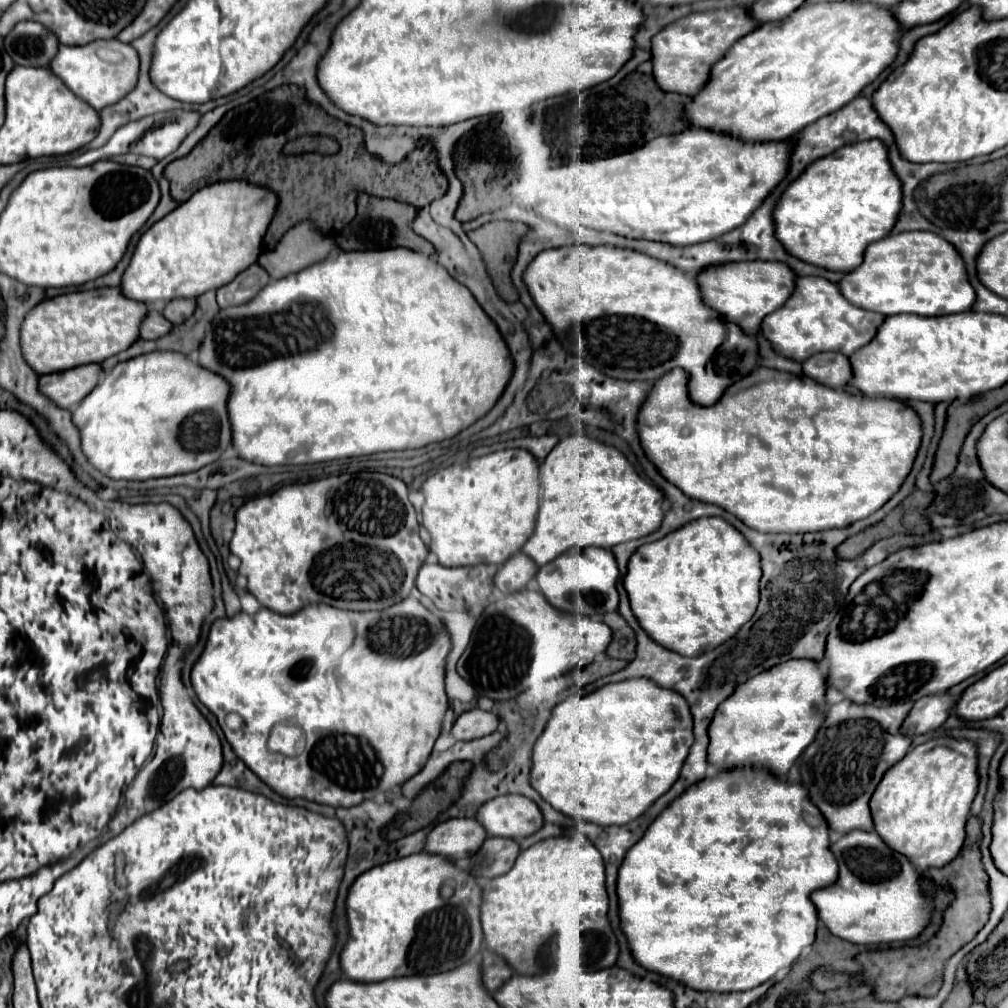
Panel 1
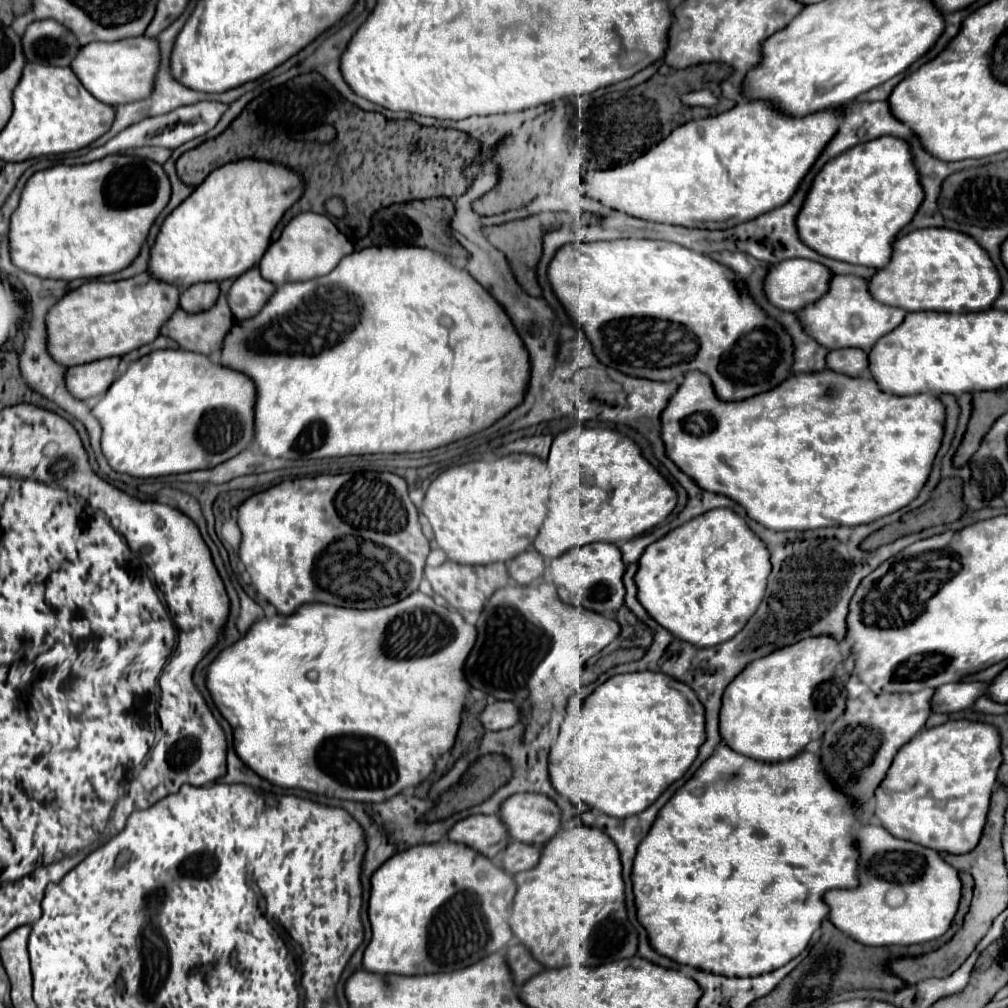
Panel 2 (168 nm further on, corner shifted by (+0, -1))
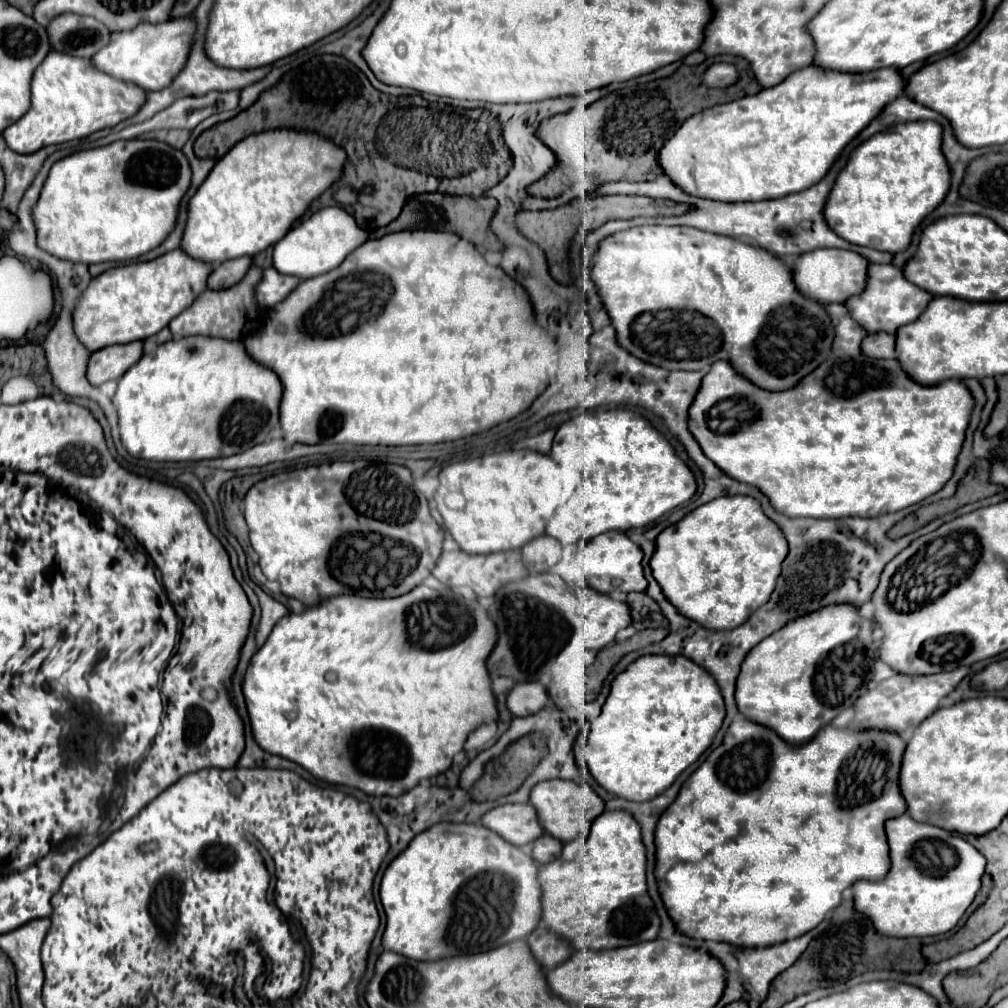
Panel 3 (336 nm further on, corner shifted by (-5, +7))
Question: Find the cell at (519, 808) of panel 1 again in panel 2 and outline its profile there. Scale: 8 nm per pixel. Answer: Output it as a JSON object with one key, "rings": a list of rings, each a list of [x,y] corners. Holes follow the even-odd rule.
{"rings":[[[515,794],[503,802],[501,816],[513,840],[541,848],[563,826],[561,808],[545,794]]]}

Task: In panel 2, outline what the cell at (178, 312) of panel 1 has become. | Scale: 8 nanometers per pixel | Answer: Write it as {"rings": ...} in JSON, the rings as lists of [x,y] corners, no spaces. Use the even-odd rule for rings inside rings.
{"rings":[[[199,282],[181,294],[179,306],[187,312],[209,310],[219,298],[219,282]]]}

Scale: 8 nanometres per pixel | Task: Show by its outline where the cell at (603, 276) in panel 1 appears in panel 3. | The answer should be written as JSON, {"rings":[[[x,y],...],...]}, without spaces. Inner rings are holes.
{"rings":[[[640,226],[640,228],[630,228],[624,232],[616,232],[612,236],[606,236],[604,240],[598,242],[596,248],[596,258],[592,260],[592,270],[590,270],[590,278],[596,286],[596,292],[600,294],[602,306],[610,316],[610,322],[616,330],[616,342],[630,352],[634,358],[644,360],[648,364],[654,366],[662,366],[666,370],[708,370],[710,364],[714,364],[716,360],[726,360],[728,364],[732,364],[732,368],[744,376],[746,380],[750,380],[752,384],[764,388],[764,390],[788,390],[792,388],[800,378],[804,378],[806,374],[810,374],[814,368],[818,368],[830,354],[830,346],[832,346],[832,338],[834,338],[834,330],[830,324],[828,314],[824,312],[824,308],[818,302],[810,302],[810,298],[804,298],[794,282],[792,282],[792,274],[790,268],[786,266],[786,262],[778,256],[774,256],[768,250],[738,242],[734,238],[726,238],[726,236],[716,236],[710,232],[702,232],[696,228],[688,228],[688,226]]]}

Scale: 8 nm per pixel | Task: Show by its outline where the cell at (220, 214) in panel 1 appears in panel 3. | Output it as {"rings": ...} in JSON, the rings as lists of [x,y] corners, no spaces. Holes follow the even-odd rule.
{"rings":[[[270,130],[244,138],[216,162],[190,198],[180,248],[194,260],[220,264],[274,246],[308,204],[340,178],[342,164],[344,150],[338,154],[338,146],[318,134]]]}

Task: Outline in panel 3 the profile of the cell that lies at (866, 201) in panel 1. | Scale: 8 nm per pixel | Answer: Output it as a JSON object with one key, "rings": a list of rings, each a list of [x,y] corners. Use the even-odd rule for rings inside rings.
{"rings":[[[904,122],[874,134],[852,150],[846,166],[838,172],[824,204],[828,228],[850,244],[898,254],[908,248],[914,228],[944,200],[950,186],[950,168],[940,150],[940,126],[936,122]]]}

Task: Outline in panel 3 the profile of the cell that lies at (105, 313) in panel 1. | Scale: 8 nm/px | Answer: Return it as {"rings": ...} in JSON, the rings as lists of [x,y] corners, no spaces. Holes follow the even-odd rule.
{"rings":[[[180,248],[150,262],[106,270],[104,274],[92,278],[88,288],[76,300],[72,312],[74,332],[90,352],[112,344],[146,340],[168,326],[176,314],[186,310],[194,298],[206,290],[204,284],[210,270],[212,268],[206,262],[188,258]]]}

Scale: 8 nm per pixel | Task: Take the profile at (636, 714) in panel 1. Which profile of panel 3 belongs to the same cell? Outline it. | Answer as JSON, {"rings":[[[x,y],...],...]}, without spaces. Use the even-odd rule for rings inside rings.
{"rings":[[[642,656],[612,680],[600,716],[590,722],[588,740],[576,742],[574,754],[576,760],[586,762],[594,780],[610,794],[632,802],[652,800],[712,744],[722,726],[724,714],[724,700],[714,678],[700,666],[692,664],[692,660],[686,656]]]}

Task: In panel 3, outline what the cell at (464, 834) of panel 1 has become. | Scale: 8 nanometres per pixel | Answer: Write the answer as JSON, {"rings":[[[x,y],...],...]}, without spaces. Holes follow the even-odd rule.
{"rings":[[[528,804],[496,806],[480,818],[480,824],[514,846],[526,846],[544,834],[534,808]]]}

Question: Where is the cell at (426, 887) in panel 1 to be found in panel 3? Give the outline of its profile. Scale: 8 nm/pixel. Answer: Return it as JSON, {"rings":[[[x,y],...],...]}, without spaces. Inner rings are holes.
{"rings":[[[442,822],[420,832],[406,850],[396,856],[382,878],[380,900],[386,912],[384,950],[394,950],[412,960],[442,960],[450,956],[478,954],[520,940],[540,922],[540,888],[536,882],[538,866],[520,848],[504,842],[480,824]]]}

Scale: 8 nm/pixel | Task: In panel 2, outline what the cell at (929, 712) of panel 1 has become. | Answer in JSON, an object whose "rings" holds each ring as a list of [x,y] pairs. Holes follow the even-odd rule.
{"rings":[[[955,682],[955,684],[939,686],[935,696],[933,696],[933,700],[931,700],[933,712],[967,710],[985,692],[987,692],[987,684],[985,682]]]}

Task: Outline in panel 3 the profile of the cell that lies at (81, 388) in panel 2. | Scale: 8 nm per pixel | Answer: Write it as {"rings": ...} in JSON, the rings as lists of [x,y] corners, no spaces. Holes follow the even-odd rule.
{"rings":[[[130,342],[122,346],[108,346],[90,354],[86,378],[92,386],[100,386],[108,380],[118,380],[130,366],[142,356],[142,342]]]}

